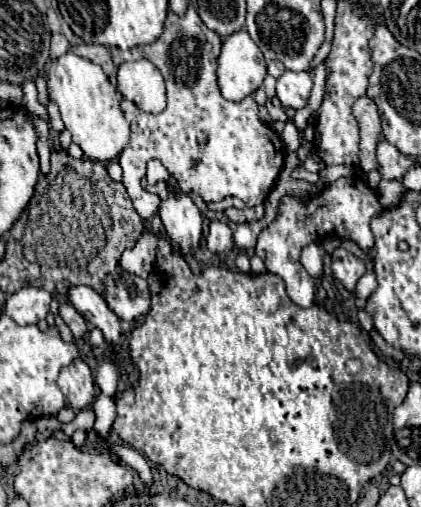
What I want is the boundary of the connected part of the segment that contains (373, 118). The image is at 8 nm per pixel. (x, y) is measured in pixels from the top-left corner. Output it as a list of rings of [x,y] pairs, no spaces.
[[[362,96],[352,104],[352,114],[360,124],[360,166],[362,170],[376,170],[376,144],[380,140],[380,114],[376,104],[368,96]]]

